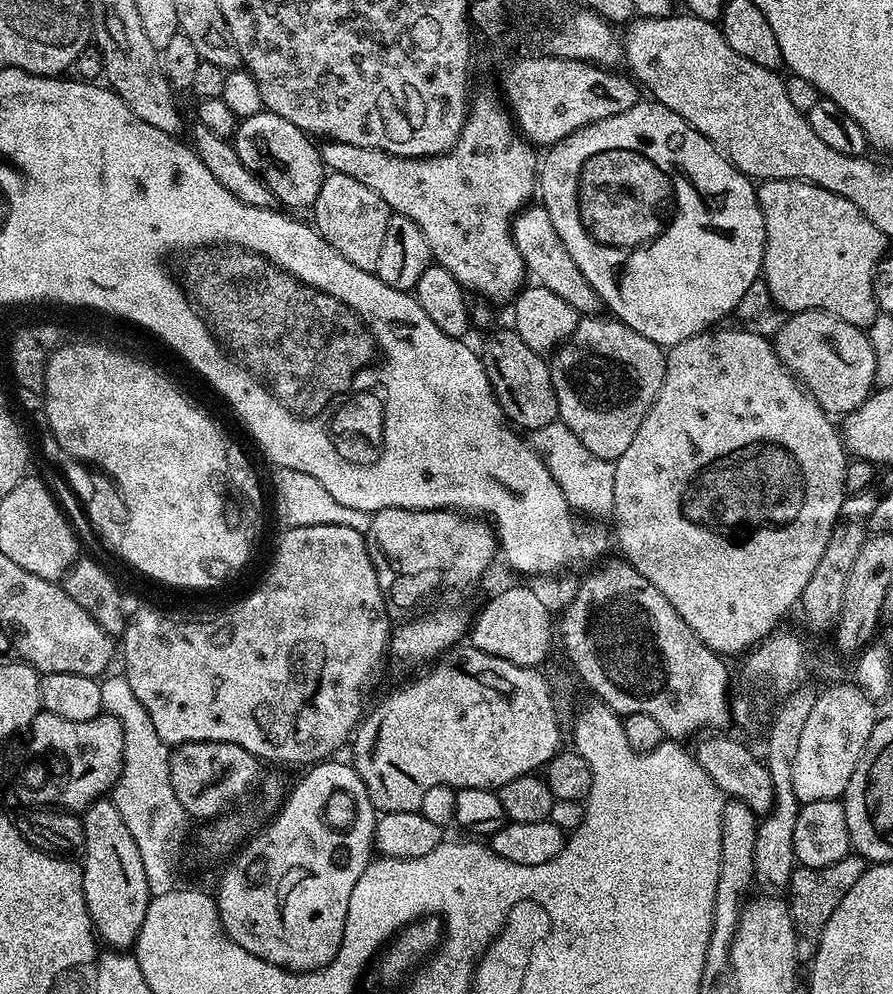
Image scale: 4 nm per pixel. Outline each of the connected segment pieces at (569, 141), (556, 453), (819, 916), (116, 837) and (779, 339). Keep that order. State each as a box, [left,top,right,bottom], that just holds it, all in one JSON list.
[[538,98,766,346],[530,420,615,518],[786,854,866,965],[82,799,150,949],[774,308,876,414]]

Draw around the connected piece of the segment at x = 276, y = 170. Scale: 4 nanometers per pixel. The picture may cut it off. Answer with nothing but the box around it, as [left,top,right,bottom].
[234,110,326,209]

